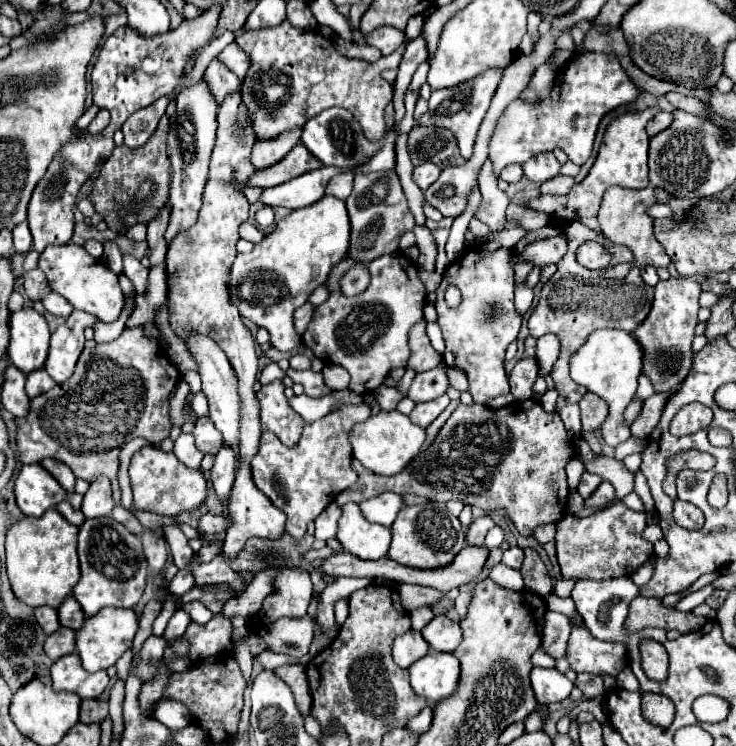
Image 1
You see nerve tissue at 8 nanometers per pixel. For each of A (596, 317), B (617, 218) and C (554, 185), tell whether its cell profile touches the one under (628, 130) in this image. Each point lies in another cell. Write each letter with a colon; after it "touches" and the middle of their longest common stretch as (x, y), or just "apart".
A: touches (569, 222)
B: touches (619, 186)
C: touches (558, 194)

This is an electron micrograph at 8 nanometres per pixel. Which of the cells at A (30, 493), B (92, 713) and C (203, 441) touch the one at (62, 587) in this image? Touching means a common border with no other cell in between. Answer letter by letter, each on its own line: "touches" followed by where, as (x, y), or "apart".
A: touches (41, 515)
B: apart
C: apart

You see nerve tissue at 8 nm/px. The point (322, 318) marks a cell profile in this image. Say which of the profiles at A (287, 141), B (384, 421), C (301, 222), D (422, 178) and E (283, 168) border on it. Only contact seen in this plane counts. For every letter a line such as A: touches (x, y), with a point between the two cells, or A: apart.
A: apart
B: apart
C: touches (334, 268)
D: apart
E: apart

